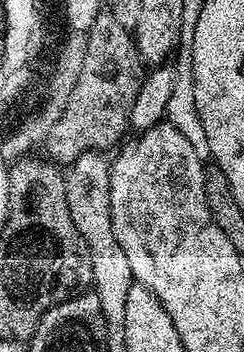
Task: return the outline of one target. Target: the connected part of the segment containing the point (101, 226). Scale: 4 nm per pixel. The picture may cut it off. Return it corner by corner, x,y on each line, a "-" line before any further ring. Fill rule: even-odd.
88,153
66,168
66,197
69,217
77,229
85,255
91,258
91,283
101,301
101,310
116,316
124,311
129,289
133,286
129,257
117,245
111,225
111,174
108,160
99,153

